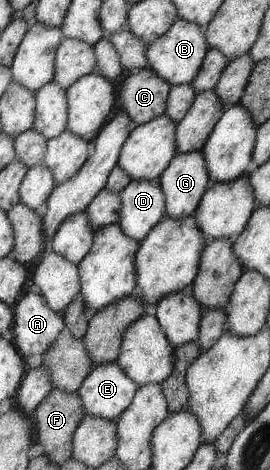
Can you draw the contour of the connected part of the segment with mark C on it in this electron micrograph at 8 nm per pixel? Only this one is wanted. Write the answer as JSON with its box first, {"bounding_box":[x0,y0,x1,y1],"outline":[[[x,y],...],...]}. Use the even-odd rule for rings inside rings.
{"bounding_box":[120,68,170,126],"outline":[[[153,68],[136,71],[122,84],[120,108],[133,116],[136,126],[150,122],[167,112],[170,81],[160,76]]]}

